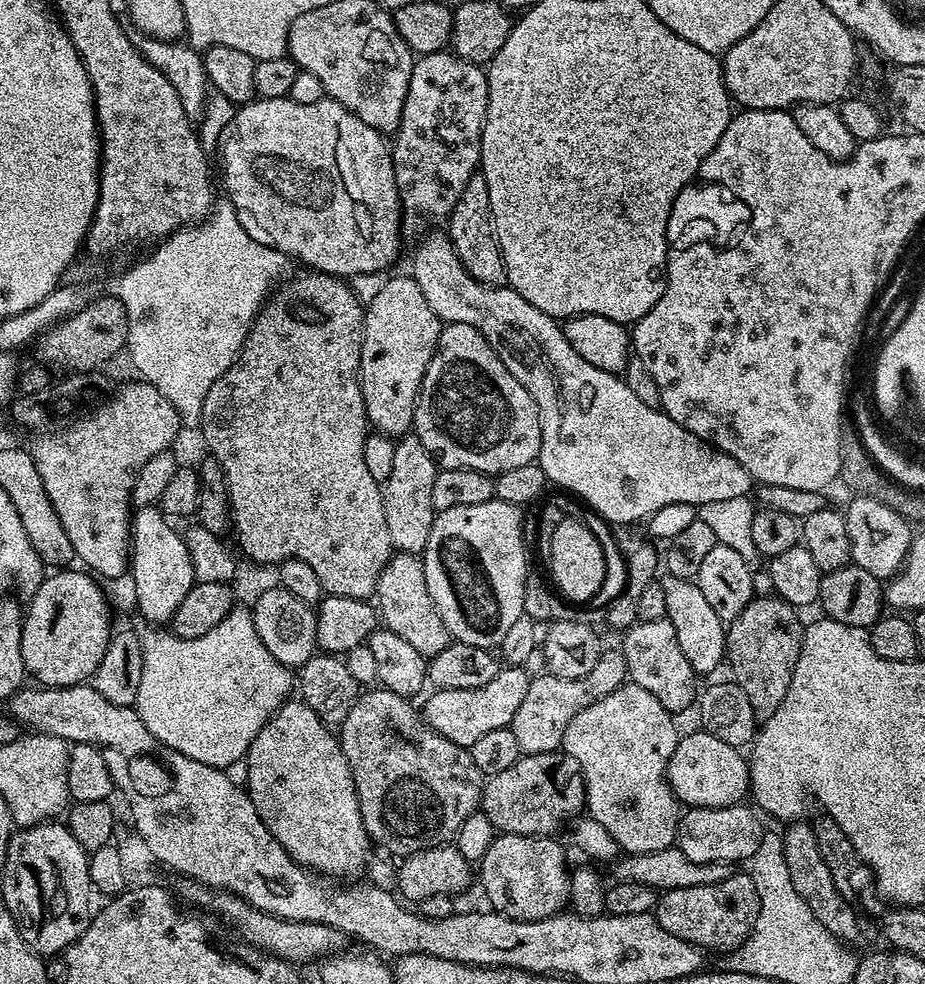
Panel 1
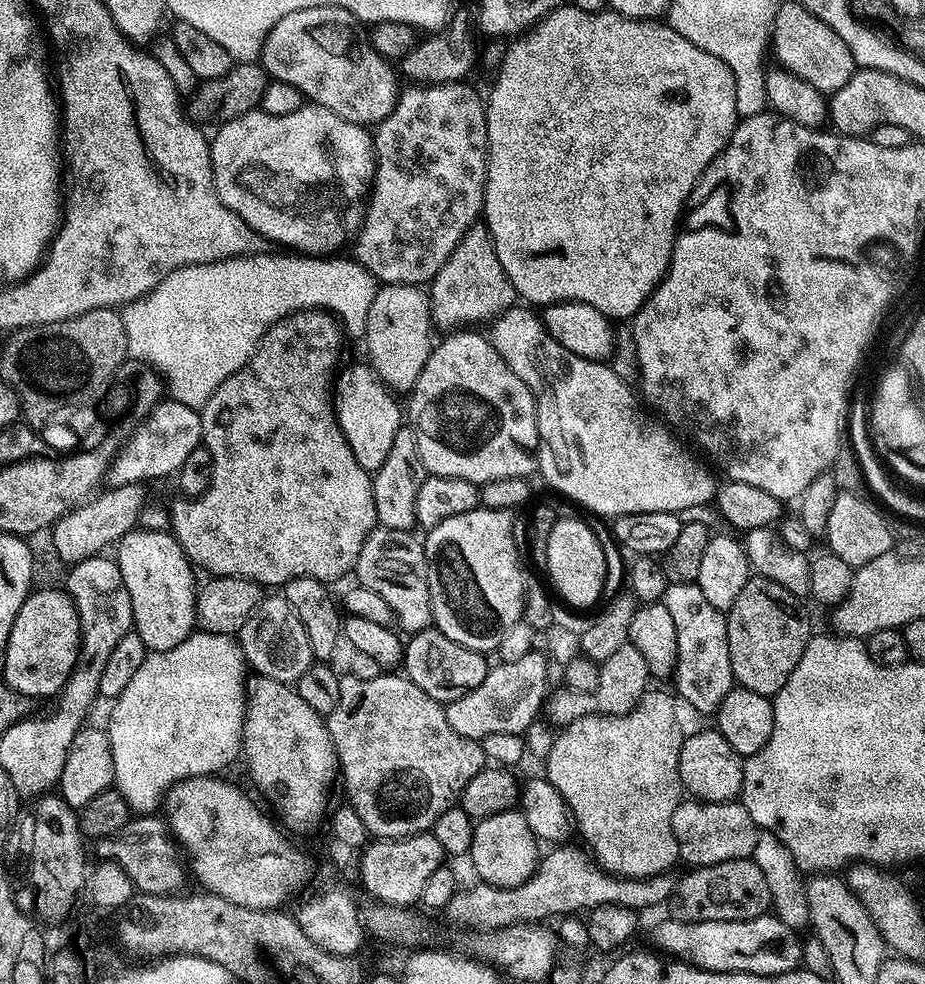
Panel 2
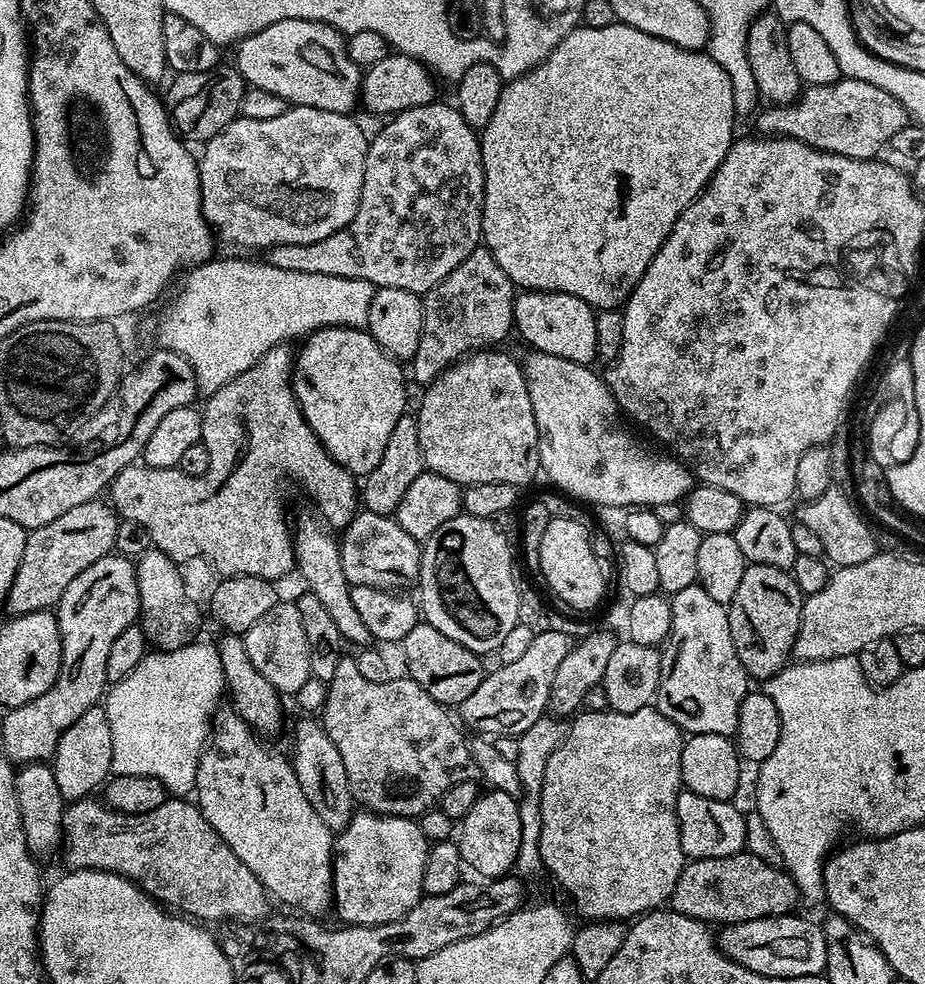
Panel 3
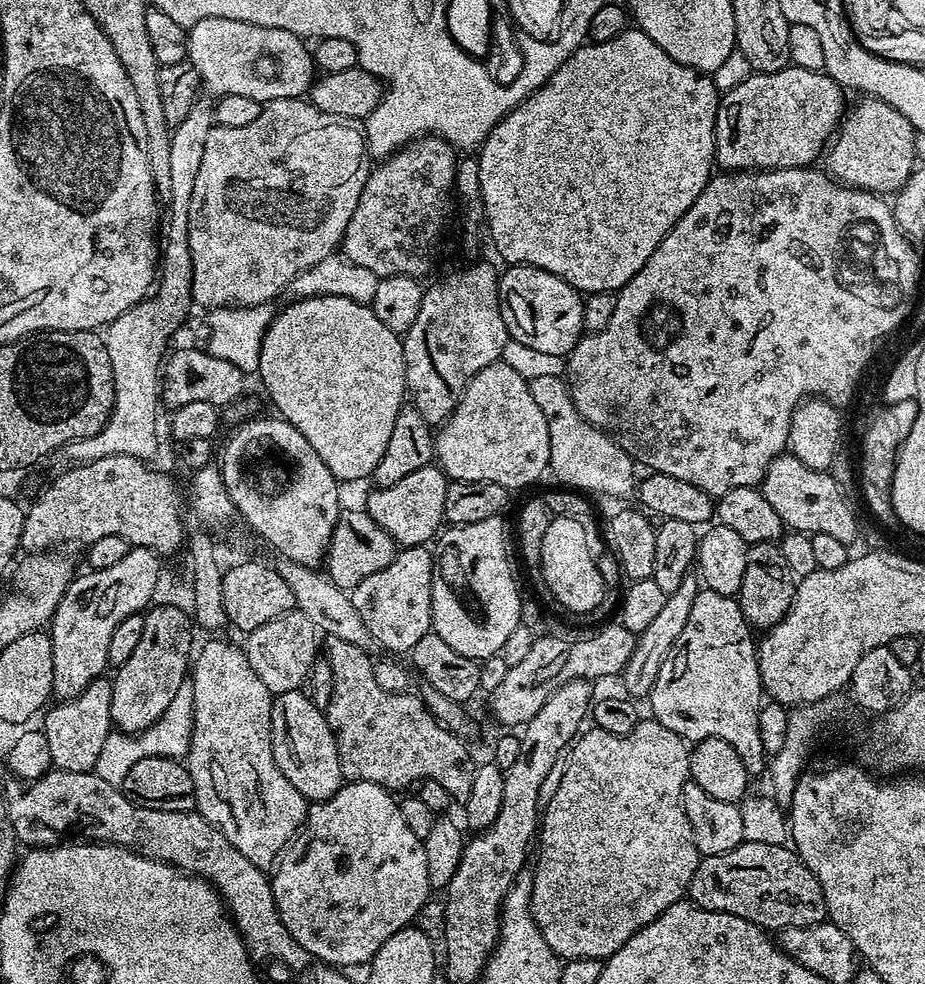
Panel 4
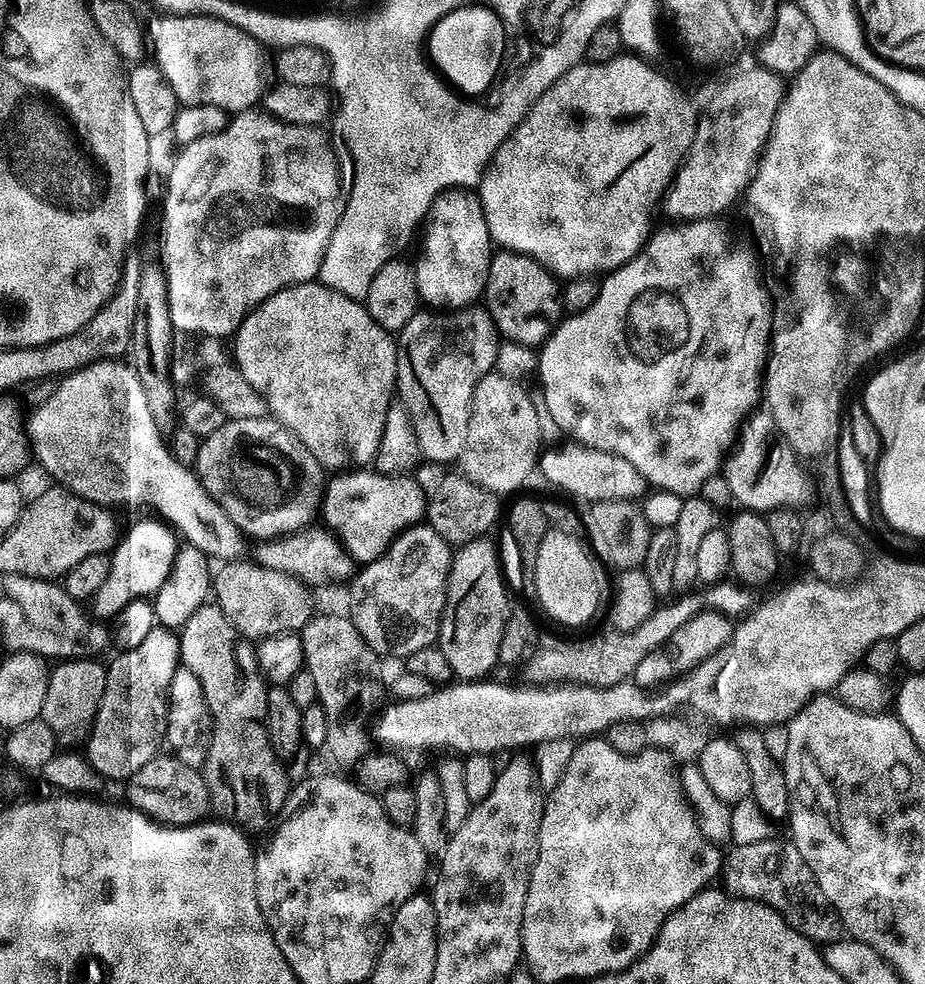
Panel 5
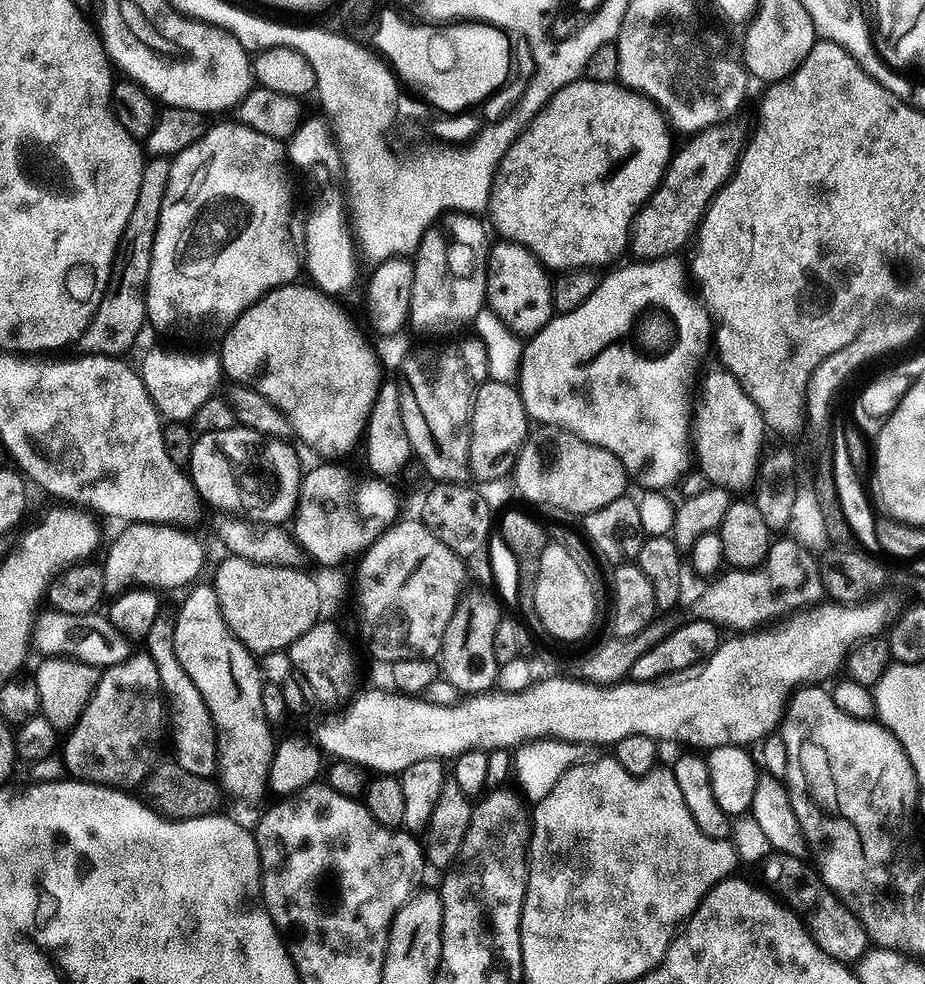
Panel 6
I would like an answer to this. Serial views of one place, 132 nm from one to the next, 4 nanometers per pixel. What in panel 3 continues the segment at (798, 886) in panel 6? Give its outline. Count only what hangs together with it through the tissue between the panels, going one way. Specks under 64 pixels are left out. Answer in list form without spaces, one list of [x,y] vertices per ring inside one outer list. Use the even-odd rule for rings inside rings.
[[[745,850],[726,858],[706,858],[685,863],[670,897],[673,909],[712,926],[727,926],[767,916],[787,916],[802,897],[783,867],[773,866]]]

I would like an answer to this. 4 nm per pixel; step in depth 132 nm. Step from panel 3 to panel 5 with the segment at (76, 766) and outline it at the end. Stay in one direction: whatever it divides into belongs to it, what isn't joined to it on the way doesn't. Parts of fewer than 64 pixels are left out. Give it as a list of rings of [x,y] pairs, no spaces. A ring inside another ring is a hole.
[[[73,658],[59,661],[48,673],[46,702],[42,702],[41,717],[54,730],[57,745],[83,745],[92,730],[92,723],[98,714],[102,694],[106,690],[107,667],[96,658]]]

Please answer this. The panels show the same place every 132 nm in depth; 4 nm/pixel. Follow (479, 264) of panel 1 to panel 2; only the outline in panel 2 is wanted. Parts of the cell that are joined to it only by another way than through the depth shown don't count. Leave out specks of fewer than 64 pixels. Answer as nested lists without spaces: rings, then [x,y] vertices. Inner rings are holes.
[[[483,222],[468,227],[442,270],[438,270],[438,274],[430,282],[432,318],[437,325],[476,326],[479,320],[491,322],[507,308],[513,307],[517,300],[510,278],[506,278],[506,270],[502,270],[502,262],[498,262],[492,235]]]

